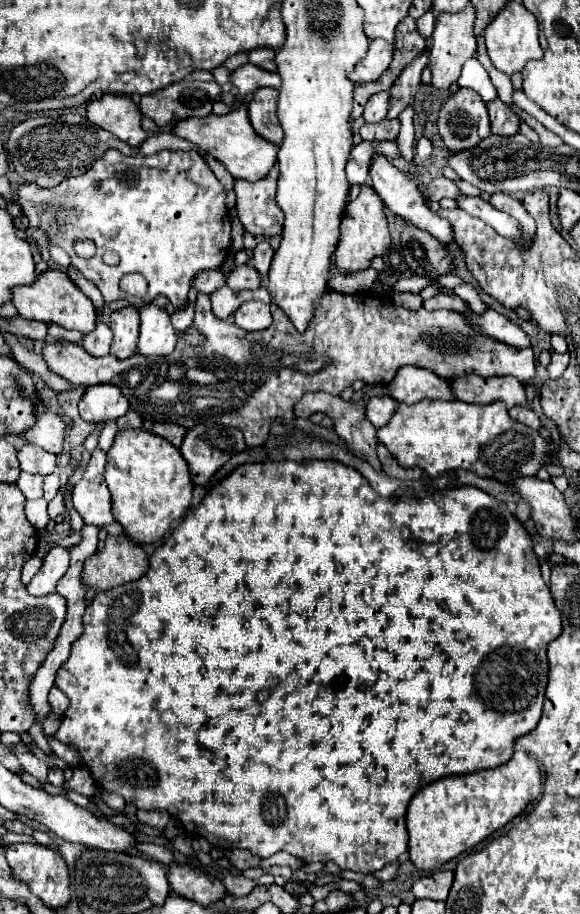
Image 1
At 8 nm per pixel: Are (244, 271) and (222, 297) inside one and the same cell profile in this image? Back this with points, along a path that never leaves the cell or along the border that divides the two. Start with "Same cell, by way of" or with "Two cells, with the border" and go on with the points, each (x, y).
Two cells, with the border (226, 285), (229, 286), (229, 288), (231, 288), (233, 292), (239, 293), (242, 291), (255, 291), (257, 290), (257, 288), (260, 288), (264, 283)

